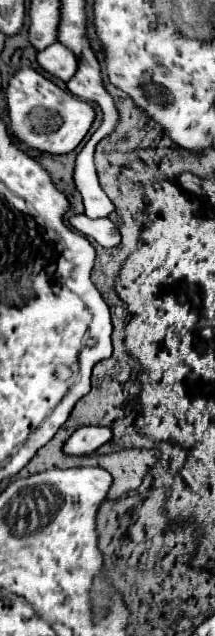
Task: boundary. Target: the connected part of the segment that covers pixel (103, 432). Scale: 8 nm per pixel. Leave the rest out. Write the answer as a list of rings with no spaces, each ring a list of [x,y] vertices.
[[[85,426],[79,428],[67,442],[65,442],[65,452],[67,454],[91,454],[105,442],[113,438],[113,430],[107,426]]]

